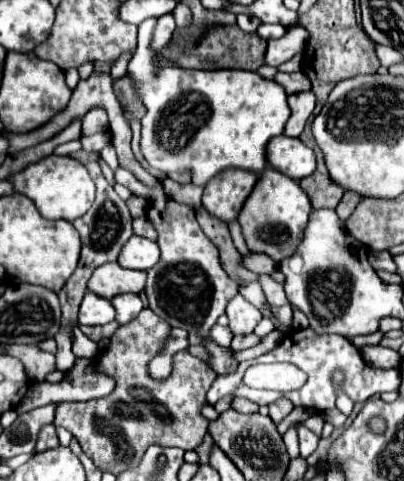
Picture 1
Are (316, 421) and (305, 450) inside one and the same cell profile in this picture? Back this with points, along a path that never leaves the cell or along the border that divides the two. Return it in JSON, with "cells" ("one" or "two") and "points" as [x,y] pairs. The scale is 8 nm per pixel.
{"cells":"two","points":[[297,425],[307,427],[308,429],[313,431],[313,433],[316,433],[318,437],[321,437]]}

